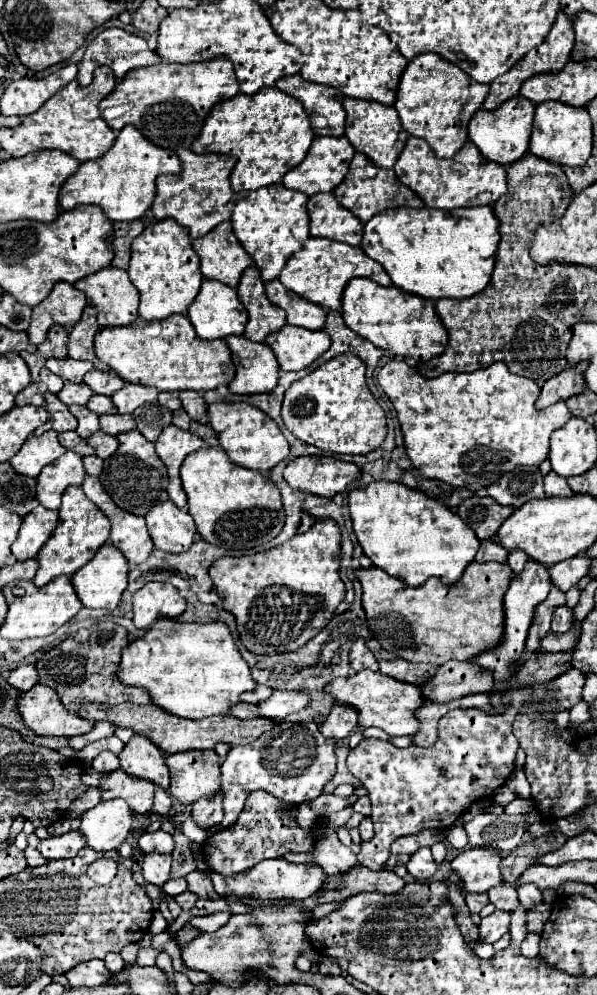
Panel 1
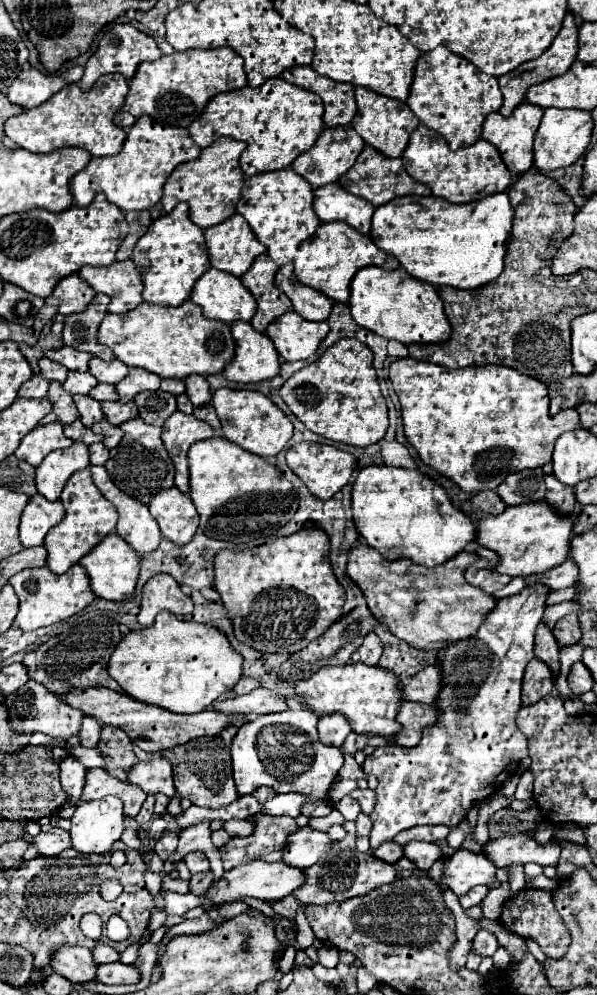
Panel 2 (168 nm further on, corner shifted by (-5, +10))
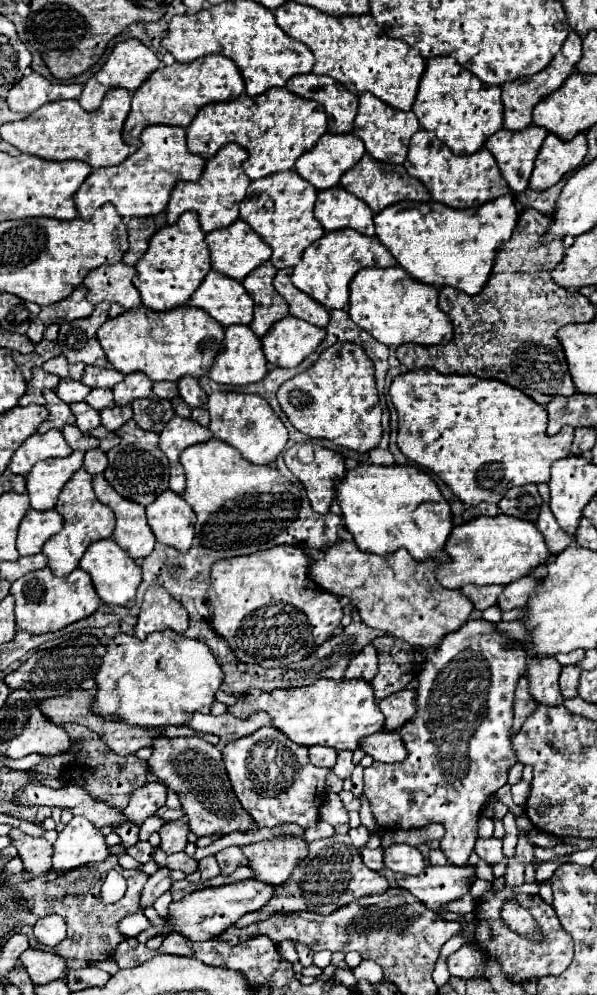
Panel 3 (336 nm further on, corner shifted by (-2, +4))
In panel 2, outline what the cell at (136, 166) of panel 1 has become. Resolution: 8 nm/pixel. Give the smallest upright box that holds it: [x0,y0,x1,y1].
[70,116,200,212]

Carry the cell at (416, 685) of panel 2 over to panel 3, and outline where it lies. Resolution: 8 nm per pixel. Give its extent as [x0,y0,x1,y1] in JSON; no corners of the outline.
[377,690,415,730]

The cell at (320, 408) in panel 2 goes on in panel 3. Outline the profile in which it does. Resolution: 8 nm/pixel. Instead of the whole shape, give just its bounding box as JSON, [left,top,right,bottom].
[277,342,381,452]

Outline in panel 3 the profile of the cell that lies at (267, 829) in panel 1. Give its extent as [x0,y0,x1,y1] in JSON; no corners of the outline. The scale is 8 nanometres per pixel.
[217,846,247,876]

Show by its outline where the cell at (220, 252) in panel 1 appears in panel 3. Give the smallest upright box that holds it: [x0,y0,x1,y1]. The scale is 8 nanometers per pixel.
[205,220,271,282]

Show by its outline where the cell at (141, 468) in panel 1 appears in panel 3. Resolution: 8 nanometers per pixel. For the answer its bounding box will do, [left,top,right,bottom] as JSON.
[103,420,169,506]

